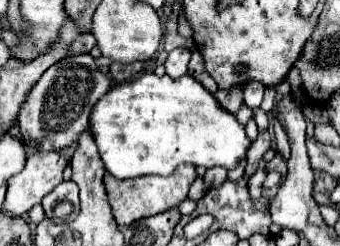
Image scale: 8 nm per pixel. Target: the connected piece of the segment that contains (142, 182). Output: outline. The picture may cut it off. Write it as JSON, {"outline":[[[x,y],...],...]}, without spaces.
{"outline":[[[181,165],[181,167],[175,169],[173,175],[167,175],[167,177],[159,177],[159,175],[153,175],[151,177],[151,175],[145,175],[145,177],[139,177],[139,179],[119,181],[113,175],[107,175],[105,173],[103,181],[105,181],[105,189],[107,189],[109,203],[111,203],[111,209],[113,209],[113,215],[117,219],[117,223],[119,225],[131,225],[137,219],[151,217],[151,215],[163,213],[167,209],[179,207],[179,203],[187,199],[187,191],[189,191],[191,183],[195,181],[195,177],[197,177],[195,167]]]}

